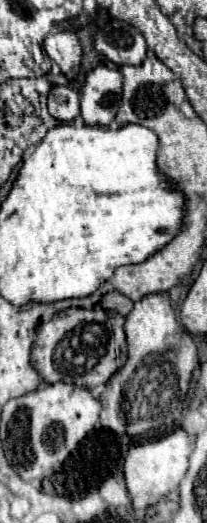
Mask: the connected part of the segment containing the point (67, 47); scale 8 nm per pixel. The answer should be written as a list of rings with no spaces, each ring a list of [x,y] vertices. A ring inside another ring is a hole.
[[[72,31],[52,33],[44,41],[44,49],[52,61],[58,63],[62,73],[68,81],[72,81],[78,75],[80,59],[82,59],[82,47],[78,41],[78,35]]]

